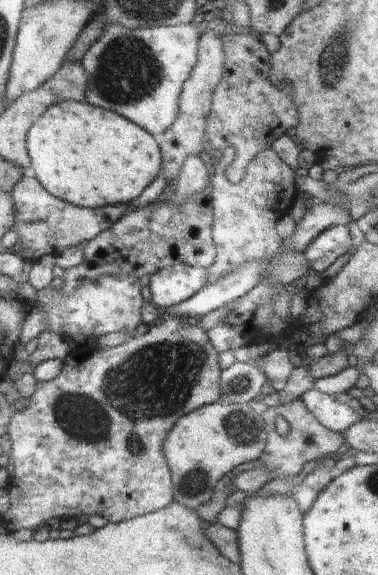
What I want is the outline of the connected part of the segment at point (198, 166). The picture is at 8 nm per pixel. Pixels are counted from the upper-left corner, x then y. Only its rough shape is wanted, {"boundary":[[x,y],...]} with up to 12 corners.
{"boundary":[[196,154],[186,158],[170,196],[182,204],[209,190],[206,165]]}

